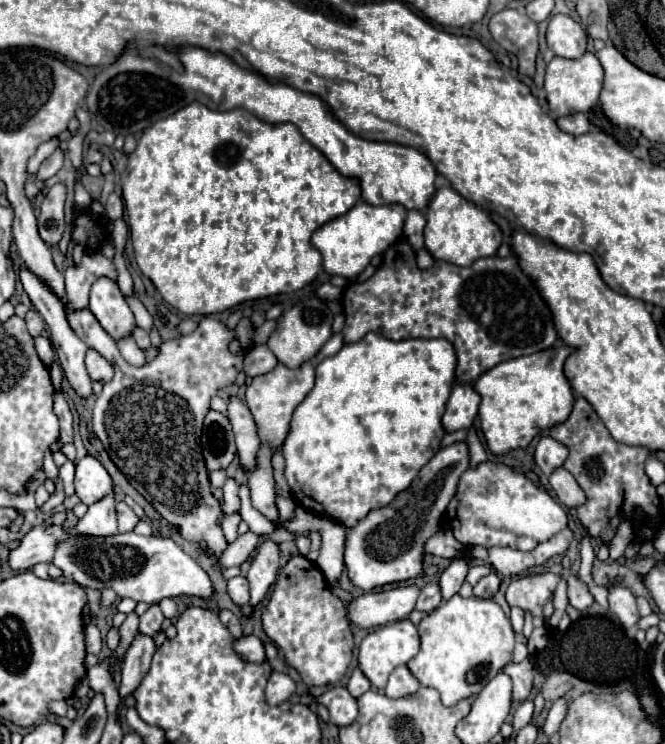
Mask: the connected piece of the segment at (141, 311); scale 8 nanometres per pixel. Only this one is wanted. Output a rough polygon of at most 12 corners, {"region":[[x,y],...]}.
{"region":[[127,300],[133,308],[137,326],[149,330],[153,326],[151,314],[141,302]]}

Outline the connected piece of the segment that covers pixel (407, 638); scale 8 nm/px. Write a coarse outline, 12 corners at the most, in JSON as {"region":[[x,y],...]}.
{"region":[[399,620],[371,630],[359,668],[383,690],[393,668],[419,652],[417,626]]}

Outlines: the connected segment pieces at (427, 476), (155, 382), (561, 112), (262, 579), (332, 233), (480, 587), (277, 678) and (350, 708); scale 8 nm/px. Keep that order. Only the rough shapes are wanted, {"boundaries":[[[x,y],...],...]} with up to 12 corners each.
{"boundaries":[[[441,448],[387,508],[347,530],[345,564],[369,590],[415,578],[469,468]],[[91,310],[67,320],[115,368],[93,432],[185,540],[225,514],[199,438],[243,366],[205,316],[137,368]],[[593,52],[553,58],[545,74],[557,118],[599,102],[603,66]],[[261,542],[247,580],[251,604],[265,598],[275,582],[279,544]],[[357,202],[317,228],[325,272],[359,276],[401,238],[401,204]],[[495,572],[475,584],[475,596],[497,594],[499,576]],[[271,672],[265,696],[269,704],[287,702],[295,682]],[[333,686],[315,700],[331,722],[347,726],[357,718],[357,700],[345,686]]]}

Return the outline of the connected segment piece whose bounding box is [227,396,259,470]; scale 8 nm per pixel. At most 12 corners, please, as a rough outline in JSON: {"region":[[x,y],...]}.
{"region":[[237,396],[229,398],[233,426],[241,464],[255,468],[259,448],[255,422]]}

